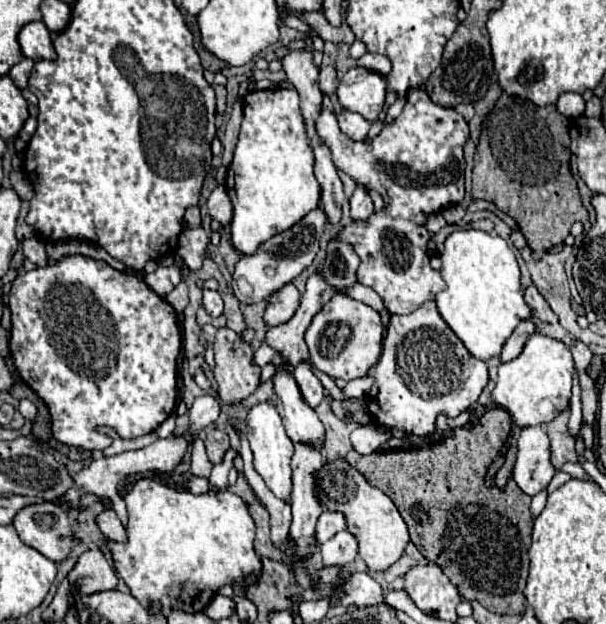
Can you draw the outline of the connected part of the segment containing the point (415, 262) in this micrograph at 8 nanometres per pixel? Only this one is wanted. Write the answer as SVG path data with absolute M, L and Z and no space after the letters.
M417 89L407 97L401 115L393 123L387 123L373 139L349 139L339 129L337 117L327 109L319 115L317 131L331 147L337 169L345 171L357 183L375 189L383 201L387 201L383 209L373 213L367 221L353 221L339 233L361 257L357 271L359 283L375 289L393 315L407 315L425 301L435 299L447 285L441 273L429 265L427 241L431 235L425 221L431 213L439 213L449 203L463 201L463 145L469 139L469 125L463 115L451 107L447 109L433 103L423 89Z

